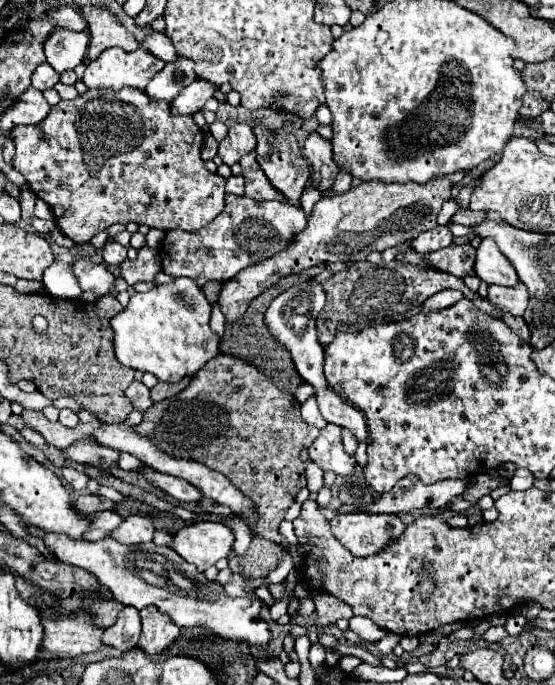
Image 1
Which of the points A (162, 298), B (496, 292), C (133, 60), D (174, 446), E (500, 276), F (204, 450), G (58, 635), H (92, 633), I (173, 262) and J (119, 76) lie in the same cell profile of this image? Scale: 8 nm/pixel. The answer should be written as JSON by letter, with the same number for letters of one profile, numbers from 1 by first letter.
{"A":1,"B":2,"C":3,"D":4,"E":5,"F":4,"G":6,"H":6,"I":7,"J":3}

